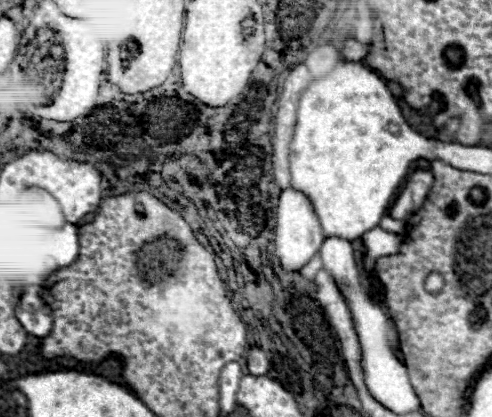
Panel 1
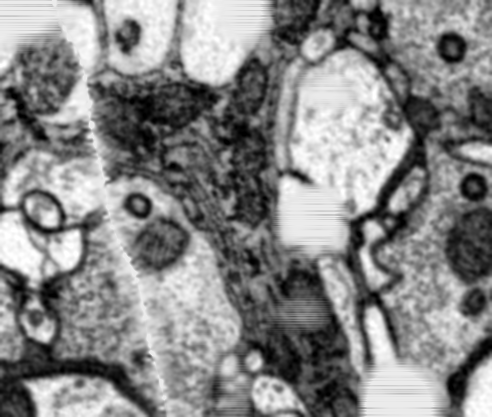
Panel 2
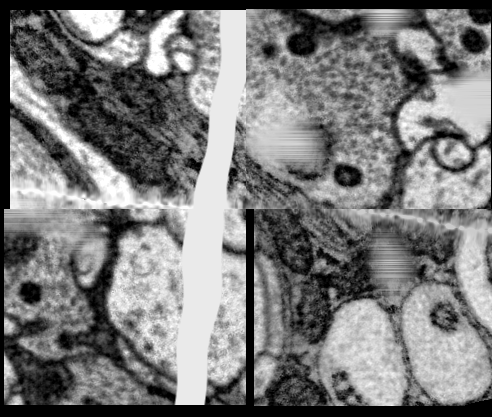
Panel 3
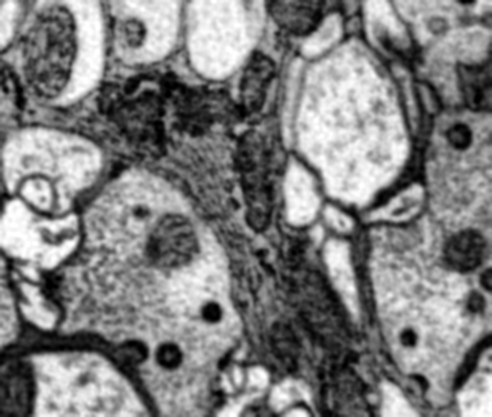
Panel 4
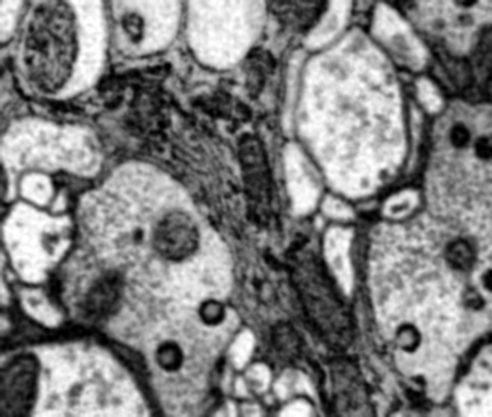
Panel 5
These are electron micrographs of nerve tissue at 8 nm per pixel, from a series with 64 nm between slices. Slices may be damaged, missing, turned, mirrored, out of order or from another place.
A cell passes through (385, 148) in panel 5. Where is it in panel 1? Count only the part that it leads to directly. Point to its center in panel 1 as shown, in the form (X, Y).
(351, 151)

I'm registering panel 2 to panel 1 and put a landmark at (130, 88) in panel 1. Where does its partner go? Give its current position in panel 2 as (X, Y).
(127, 80)

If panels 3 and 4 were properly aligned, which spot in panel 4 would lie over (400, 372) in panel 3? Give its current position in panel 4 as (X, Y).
(193, 2)

